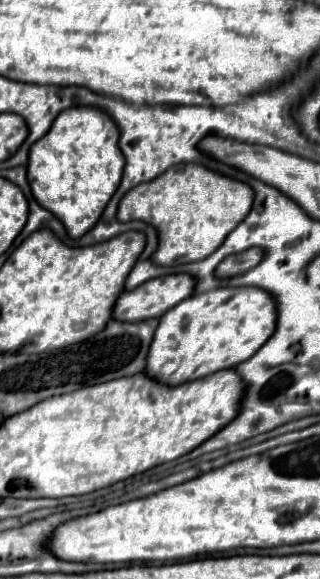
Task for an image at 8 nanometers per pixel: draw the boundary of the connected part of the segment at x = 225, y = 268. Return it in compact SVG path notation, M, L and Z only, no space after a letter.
M248 248L246 252L234 254L224 258L224 262L216 268L218 276L236 276L236 274L244 274L246 270L252 270L256 264L260 264L264 252L260 248Z

